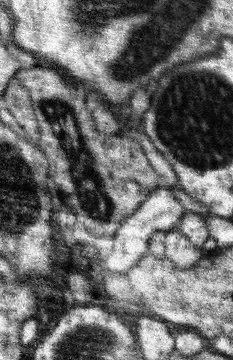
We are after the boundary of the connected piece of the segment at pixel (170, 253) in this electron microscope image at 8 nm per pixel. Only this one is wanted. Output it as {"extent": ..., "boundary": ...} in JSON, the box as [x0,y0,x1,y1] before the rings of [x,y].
{"extent":[165,228,202,269],"boundary":[[[177,228],[166,231],[165,258],[176,268],[189,269],[198,264],[202,251]]]}

